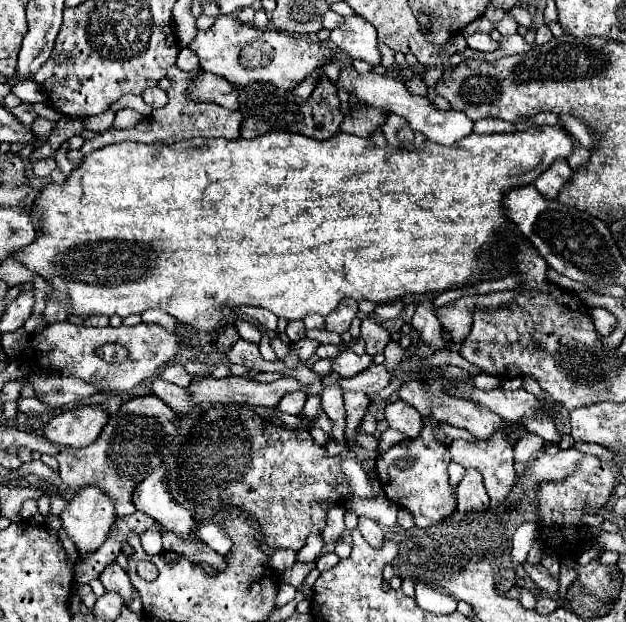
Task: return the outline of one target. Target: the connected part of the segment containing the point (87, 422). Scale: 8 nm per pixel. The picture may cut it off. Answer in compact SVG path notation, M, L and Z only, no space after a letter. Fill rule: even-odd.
M81 406L53 416L43 428L43 436L59 446L83 448L101 434L107 420L109 414L105 414L103 406Z

